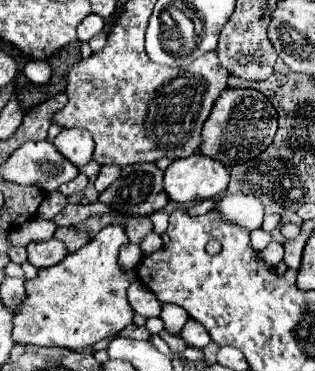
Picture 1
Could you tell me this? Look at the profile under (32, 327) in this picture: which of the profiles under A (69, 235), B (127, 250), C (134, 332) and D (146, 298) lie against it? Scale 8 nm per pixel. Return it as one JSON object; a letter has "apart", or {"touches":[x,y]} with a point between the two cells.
{"A":{"touches":[80,247]},"B":{"touches":[118,261]},"C":{"touches":[124,327]},"D":{"touches":[127,297]}}

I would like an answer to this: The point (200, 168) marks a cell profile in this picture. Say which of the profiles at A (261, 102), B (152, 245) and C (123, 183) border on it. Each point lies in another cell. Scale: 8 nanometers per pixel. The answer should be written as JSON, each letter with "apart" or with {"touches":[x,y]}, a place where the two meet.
{"A":{"touches":[214,158]},"B":"apart","C":{"touches":[163,186]}}

